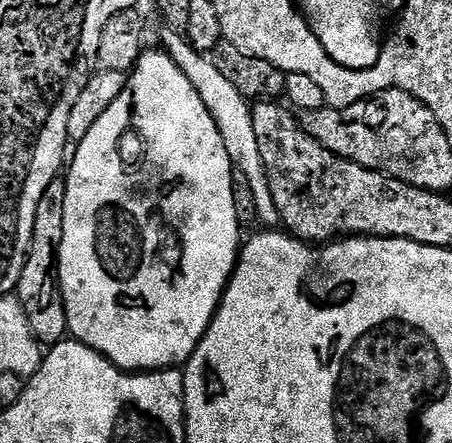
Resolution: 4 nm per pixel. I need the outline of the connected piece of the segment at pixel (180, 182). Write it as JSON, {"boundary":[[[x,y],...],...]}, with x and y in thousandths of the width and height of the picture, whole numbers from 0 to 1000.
{"boundary":[[[352,108],[312,117],[308,133],[301,135],[301,147],[281,167],[270,205],[261,214],[261,223],[252,223],[252,233],[243,233],[243,242],[235,242],[235,251],[226,251],[226,264],[208,278],[208,287],[199,287],[199,296],[190,296],[190,305],[166,330],[168,348],[157,348],[155,370],[148,375],[150,400],[142,409],[142,492],[137,494],[137,540],[128,564],[128,641],[133,646],[133,664],[142,677],[142,700],[146,702],[146,720],[150,722],[150,752],[166,767],[179,770],[190,783],[199,783],[208,792],[217,792],[237,815],[259,824],[263,833],[277,837],[334,837],[338,833],[376,833],[383,828],[405,826],[425,806],[425,795],[438,783],[438,774],[447,765],[447,756],[465,738],[469,716],[478,709],[478,695],[487,688],[487,677],[496,664],[496,650],[502,648],[513,616],[522,609],[522,585],[535,560],[535,512],[527,503],[527,485],[518,485],[518,431],[513,429],[513,361],[509,350],[500,350],[500,323],[491,323],[491,305],[482,305],[482,287],[473,278],[473,269],[465,260],[465,251],[456,251],[456,233],[447,233],[447,223],[438,217],[438,205],[429,205],[429,187],[420,187],[420,178],[412,178],[412,169],[403,169],[403,160],[385,142],[385,133],[376,133],[376,124],[356,115]]]}

